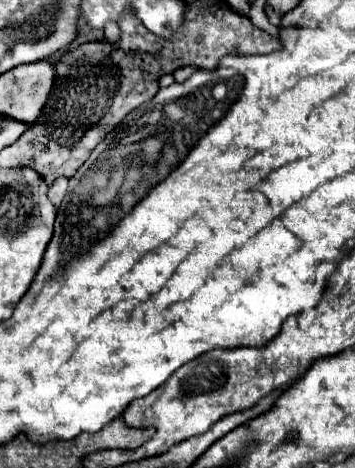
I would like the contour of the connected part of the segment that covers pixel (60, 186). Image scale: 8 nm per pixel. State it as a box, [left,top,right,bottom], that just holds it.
[49,177,67,207]

